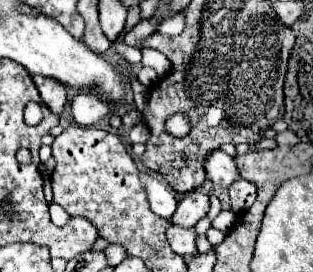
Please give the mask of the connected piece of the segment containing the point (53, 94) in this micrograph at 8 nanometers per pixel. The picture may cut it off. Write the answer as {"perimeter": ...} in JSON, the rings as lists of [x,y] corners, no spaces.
{"perimeter":[[[32,76],[44,104],[54,112],[62,114],[64,104],[66,104],[66,86],[60,82],[54,82],[54,78],[42,78],[42,76]]]}

